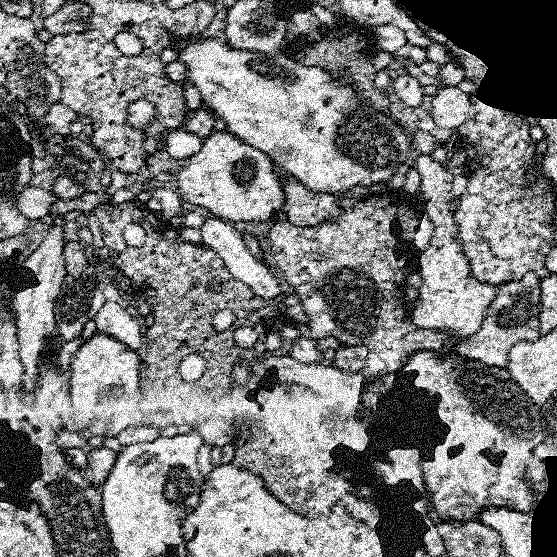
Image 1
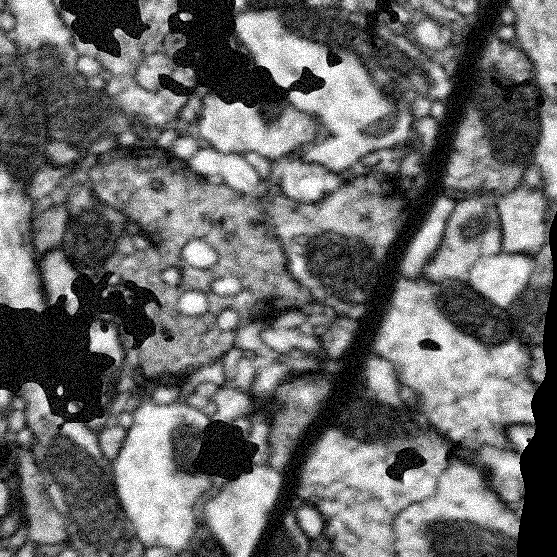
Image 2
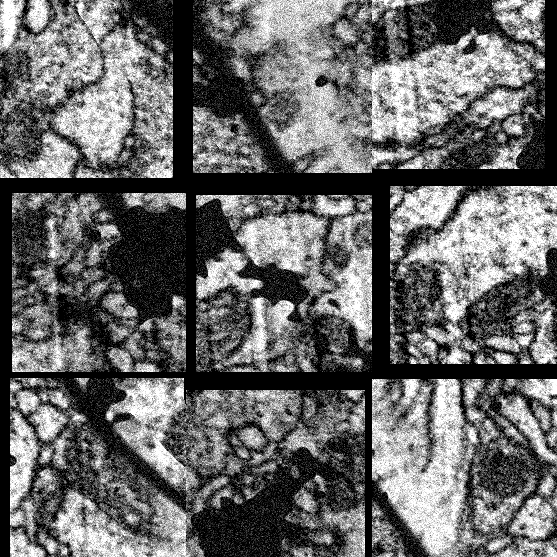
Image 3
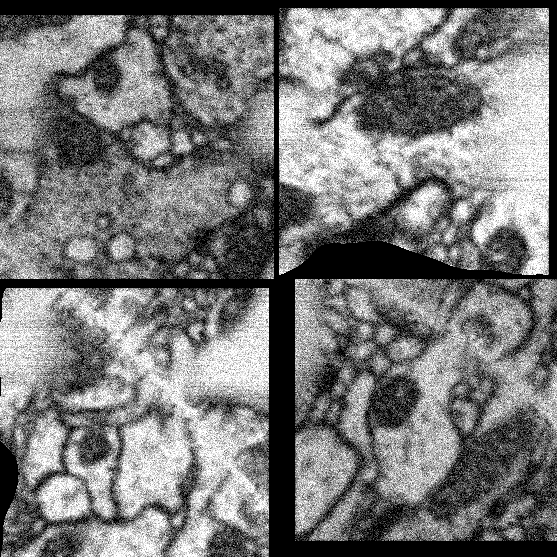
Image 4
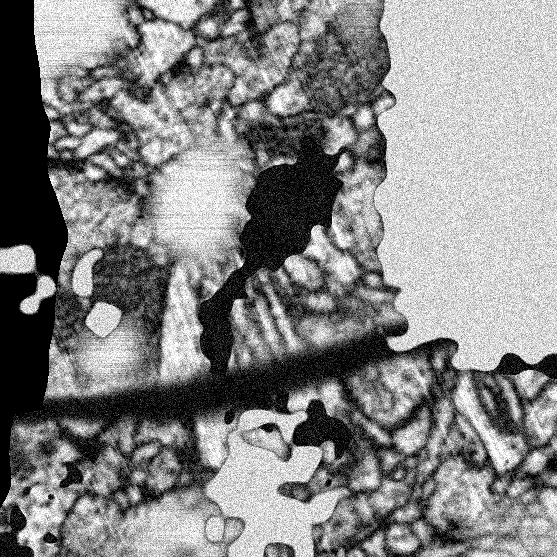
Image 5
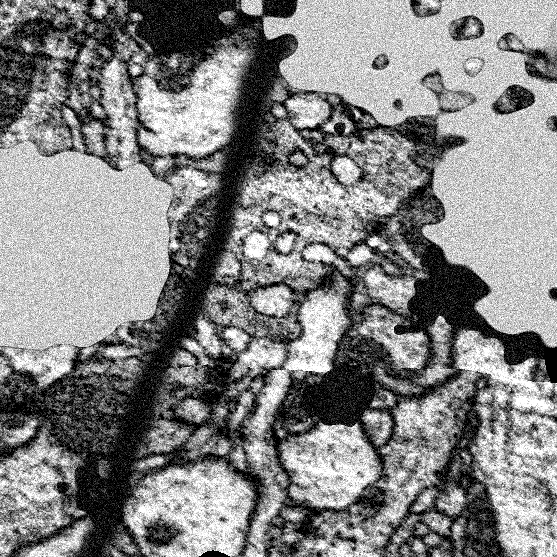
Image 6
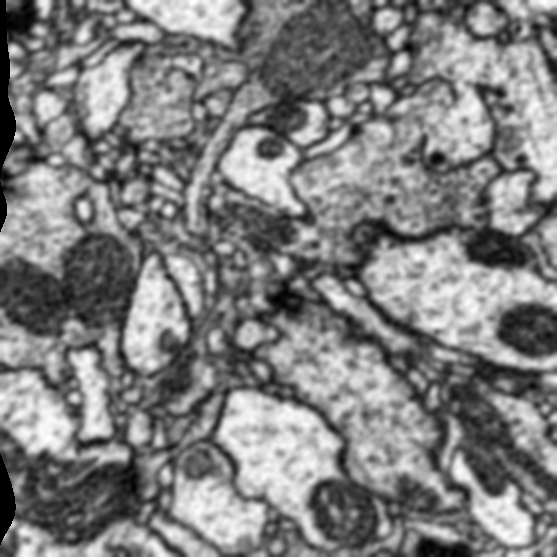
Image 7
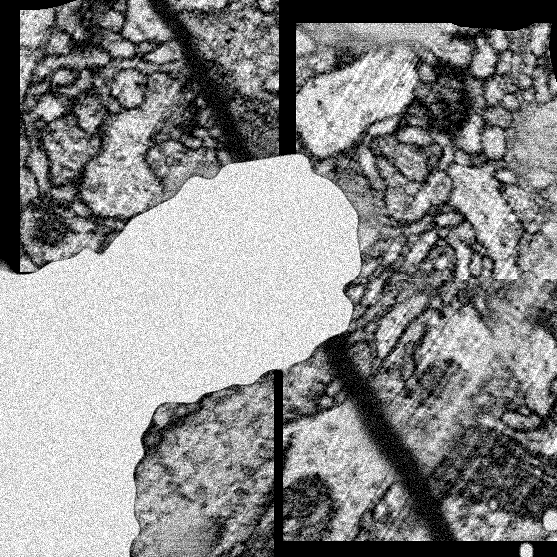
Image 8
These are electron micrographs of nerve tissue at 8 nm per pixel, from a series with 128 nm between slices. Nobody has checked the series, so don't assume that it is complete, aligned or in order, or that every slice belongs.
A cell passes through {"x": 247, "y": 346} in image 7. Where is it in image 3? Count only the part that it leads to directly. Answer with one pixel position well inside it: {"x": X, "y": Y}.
{"x": 119, "y": 305}

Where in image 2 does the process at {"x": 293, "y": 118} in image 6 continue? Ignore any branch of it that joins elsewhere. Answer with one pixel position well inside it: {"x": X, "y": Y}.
{"x": 239, "y": 177}

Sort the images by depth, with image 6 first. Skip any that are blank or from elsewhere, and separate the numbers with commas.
6, 4, 2, 1, 3, 8, 7, 5

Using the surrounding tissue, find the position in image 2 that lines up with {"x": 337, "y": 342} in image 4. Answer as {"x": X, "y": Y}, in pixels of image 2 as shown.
{"x": 265, "y": 404}

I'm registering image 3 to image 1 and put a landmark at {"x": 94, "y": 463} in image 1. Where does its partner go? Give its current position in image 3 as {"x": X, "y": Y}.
{"x": 49, "y": 427}

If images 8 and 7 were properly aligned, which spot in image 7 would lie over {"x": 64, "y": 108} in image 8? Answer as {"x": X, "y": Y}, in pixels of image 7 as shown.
{"x": 509, "y": 62}

